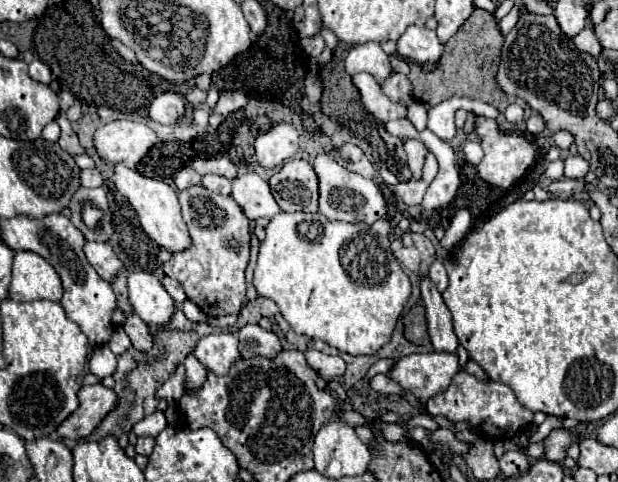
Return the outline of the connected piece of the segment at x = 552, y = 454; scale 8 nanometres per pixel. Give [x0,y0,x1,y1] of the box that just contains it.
[544,429,576,463]

